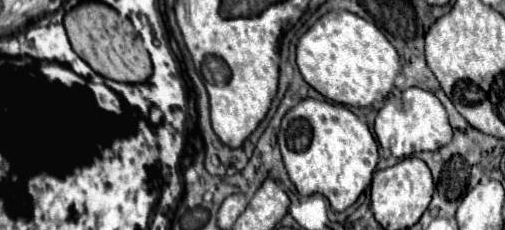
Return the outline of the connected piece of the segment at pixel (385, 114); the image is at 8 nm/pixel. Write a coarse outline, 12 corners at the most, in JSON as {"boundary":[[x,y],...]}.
{"boundary":[[425,89],[387,97],[375,135],[393,157],[435,151],[453,137]]}

